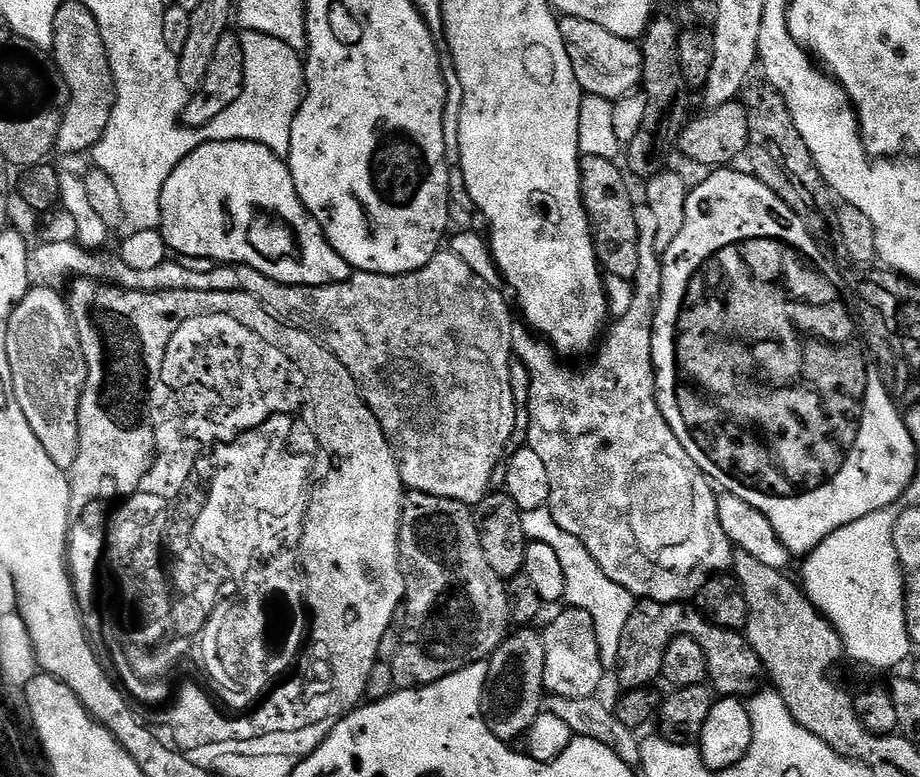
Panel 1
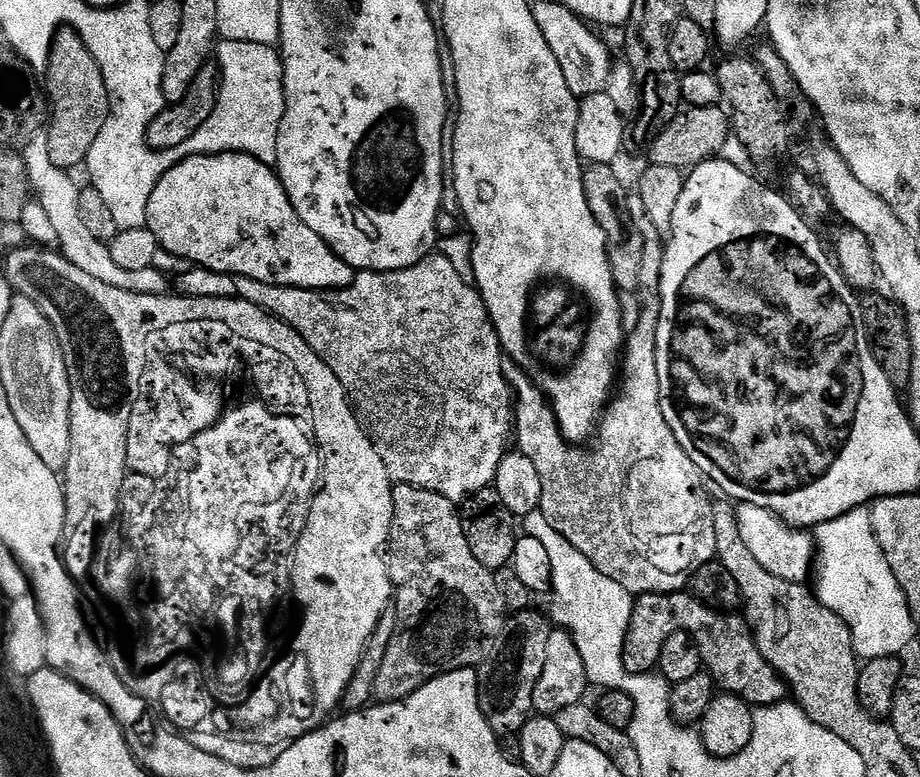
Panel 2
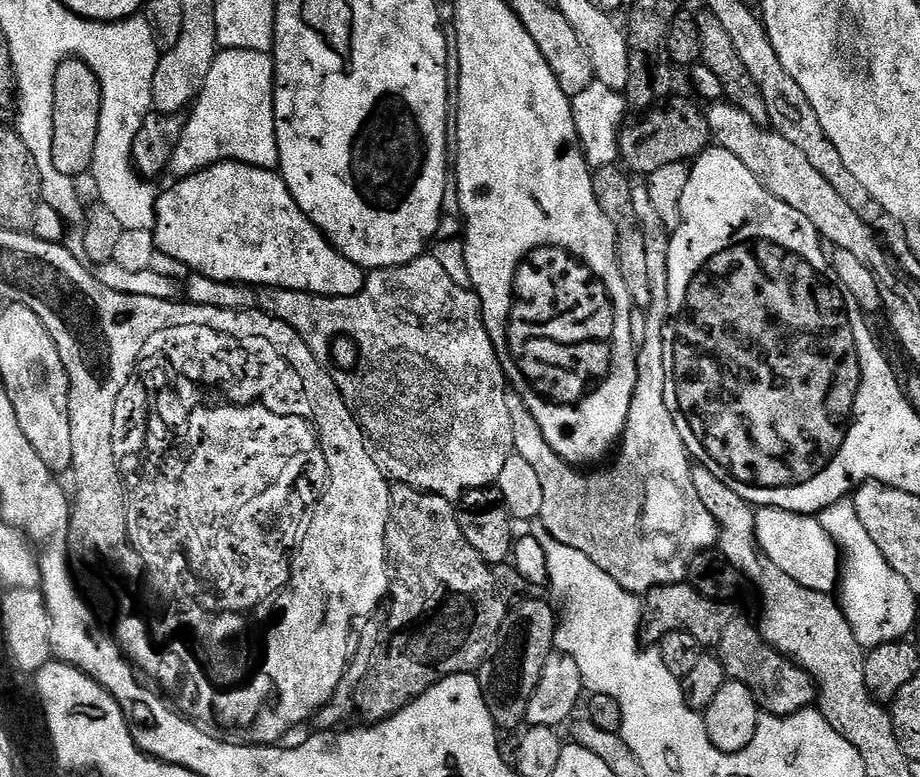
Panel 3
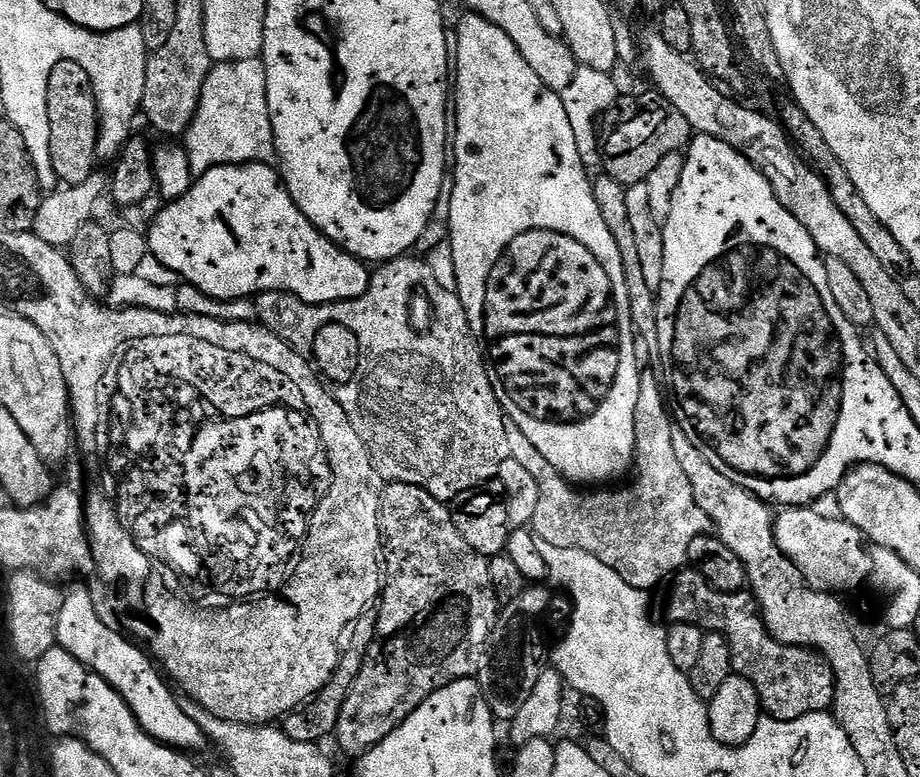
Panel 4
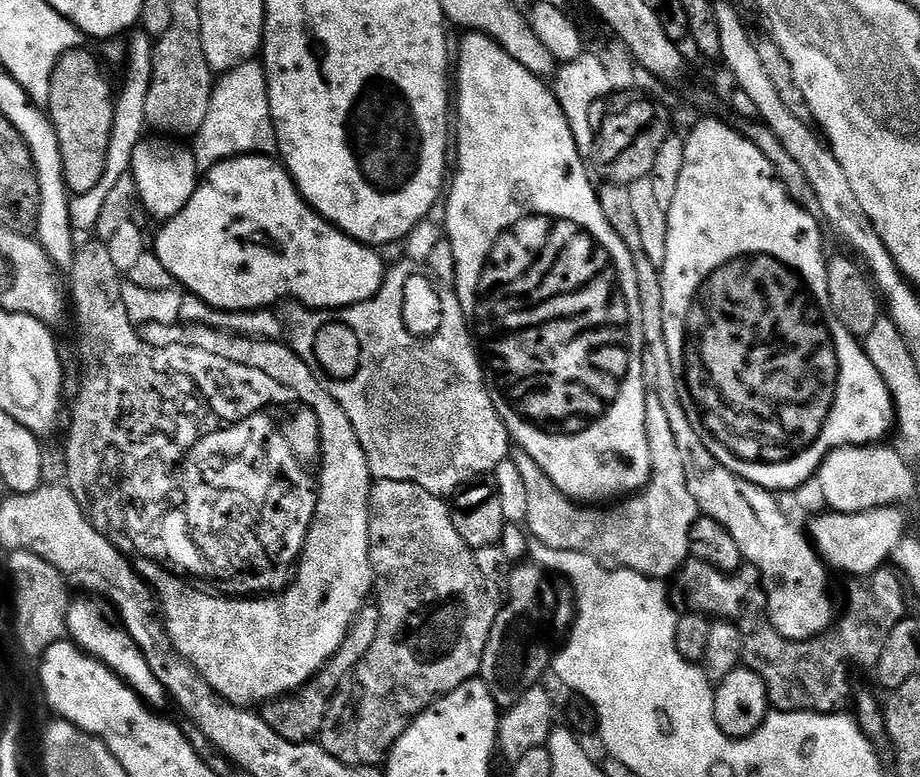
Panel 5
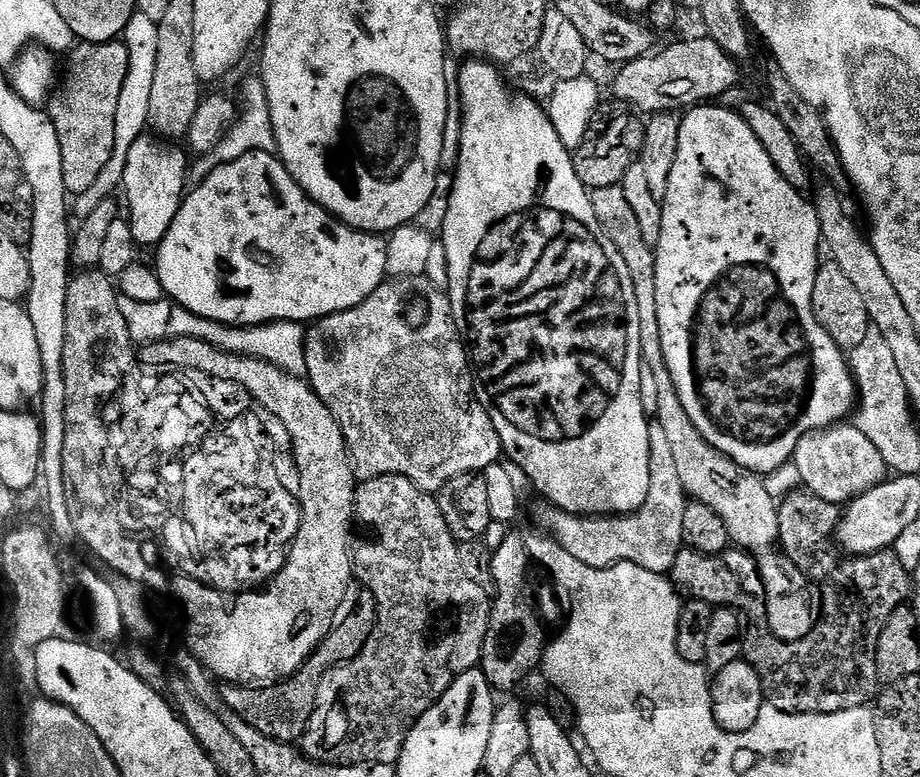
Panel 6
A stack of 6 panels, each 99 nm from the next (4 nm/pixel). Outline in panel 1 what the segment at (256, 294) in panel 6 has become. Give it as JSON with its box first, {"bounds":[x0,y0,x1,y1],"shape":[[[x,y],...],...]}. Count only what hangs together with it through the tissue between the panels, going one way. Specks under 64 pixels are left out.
{"bounds":[158,141,354,286],"shape":[[[210,141],[198,146],[166,179],[161,192],[158,231],[177,257],[208,258],[220,266],[245,264],[279,284],[326,286],[341,284],[354,269],[332,249],[318,222],[304,208],[294,190],[287,163],[266,146],[254,142]]]}

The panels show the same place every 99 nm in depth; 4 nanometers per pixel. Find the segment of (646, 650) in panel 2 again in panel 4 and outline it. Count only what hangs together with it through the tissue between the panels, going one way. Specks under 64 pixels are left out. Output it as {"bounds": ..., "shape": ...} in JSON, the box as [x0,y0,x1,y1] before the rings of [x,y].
{"bounds":[668,566,836,720],"shape":[[[684,566],[679,569],[671,577],[672,589],[668,592],[668,616],[672,624],[693,624],[699,628],[703,628],[705,633],[721,632],[726,638],[726,642],[730,646],[730,658],[732,659],[733,673],[742,678],[746,678],[754,686],[754,690],[758,690],[758,698],[760,699],[760,707],[773,720],[797,720],[811,712],[828,712],[833,702],[836,701],[836,679],[834,678],[830,662],[826,662],[823,655],[817,653],[812,648],[799,648],[793,644],[783,644],[778,642],[768,633],[768,627],[764,625],[764,618],[760,614],[760,605],[756,603],[755,595],[751,591],[741,590],[738,592],[720,592],[714,586],[710,586],[710,582],[706,582],[706,578],[702,578],[702,574],[698,574],[696,569],[691,566]]]}

